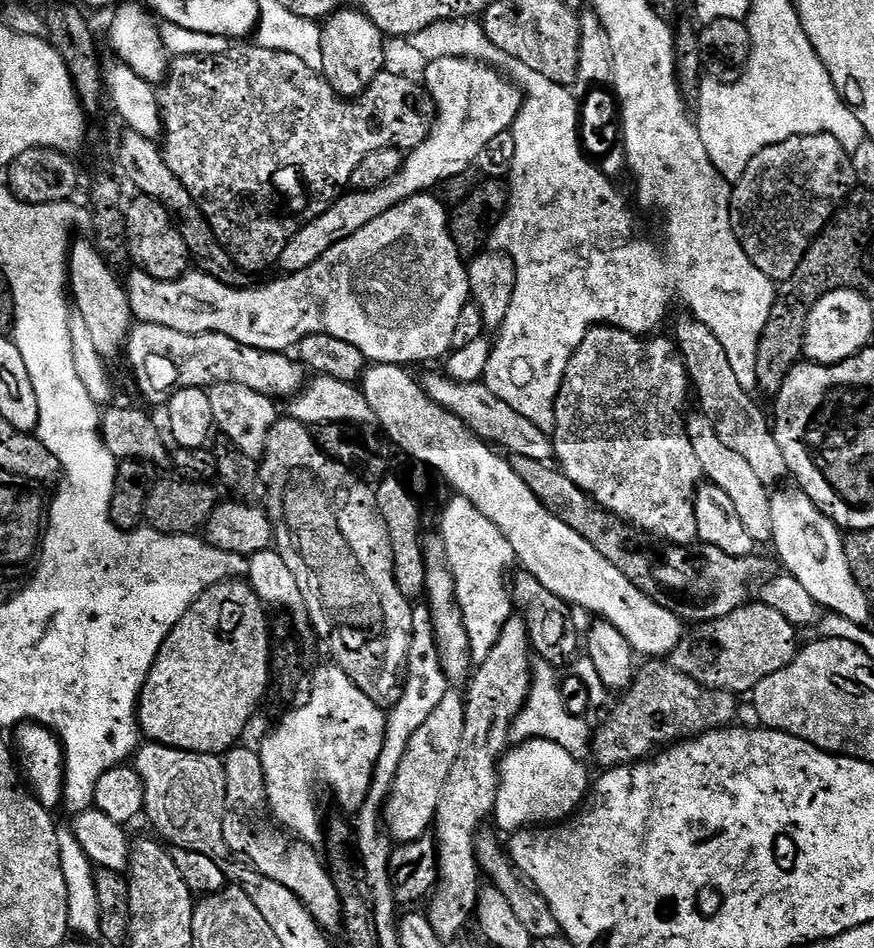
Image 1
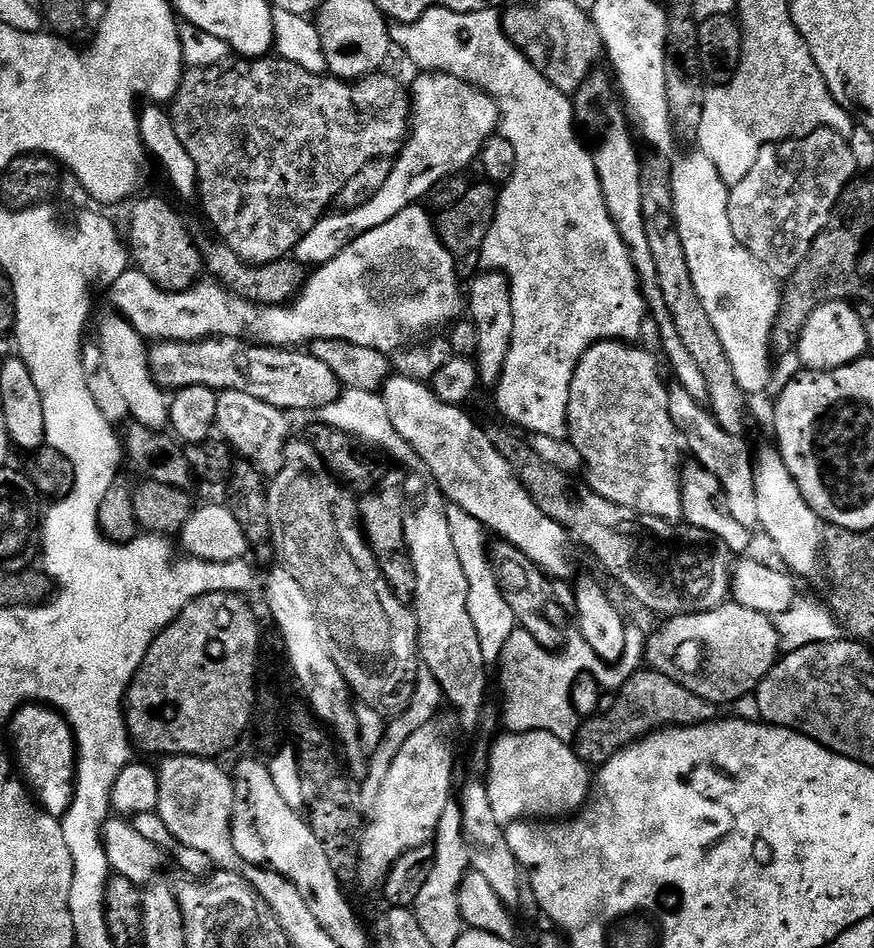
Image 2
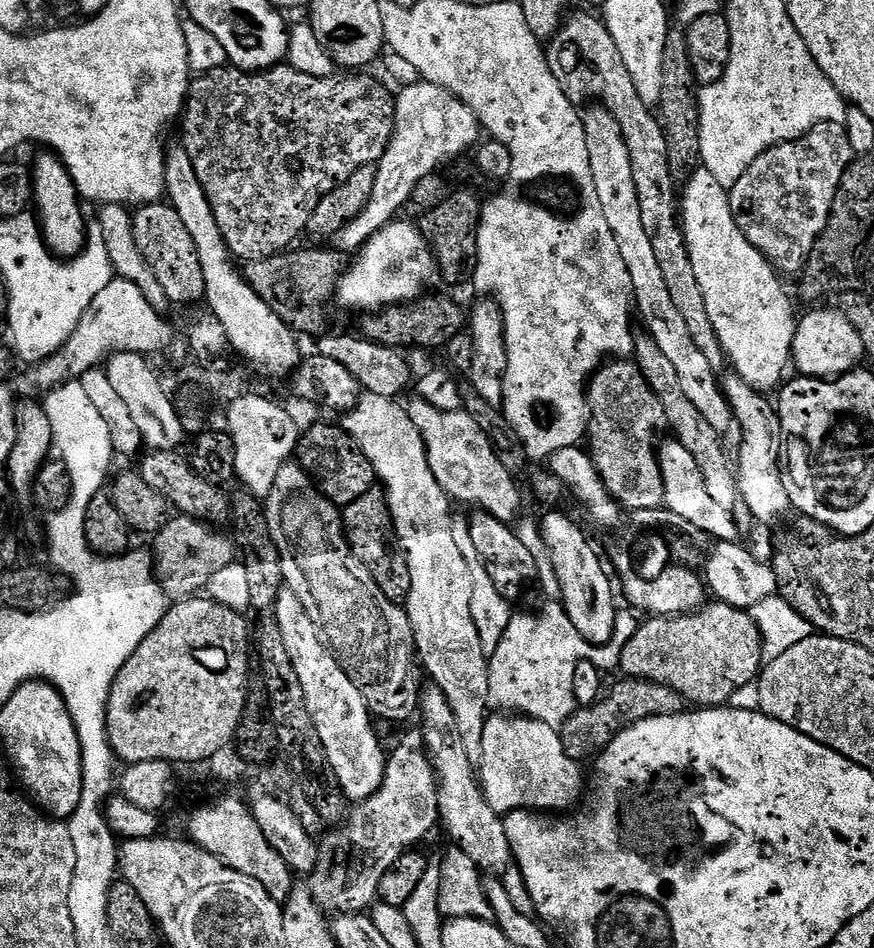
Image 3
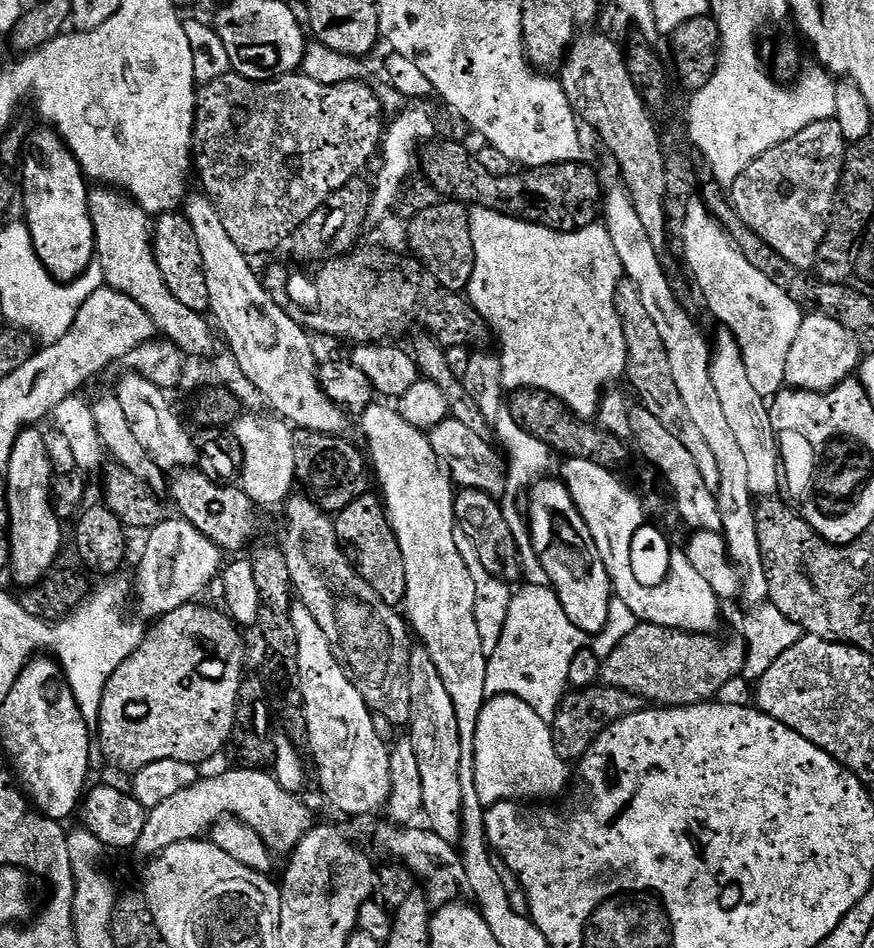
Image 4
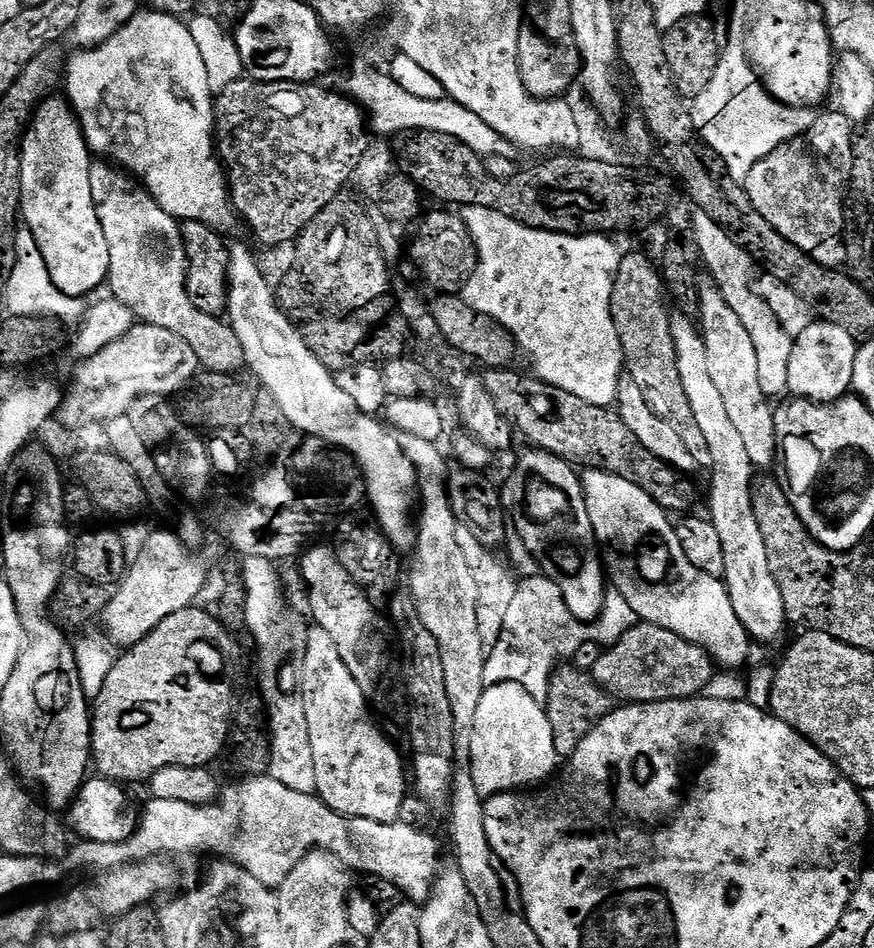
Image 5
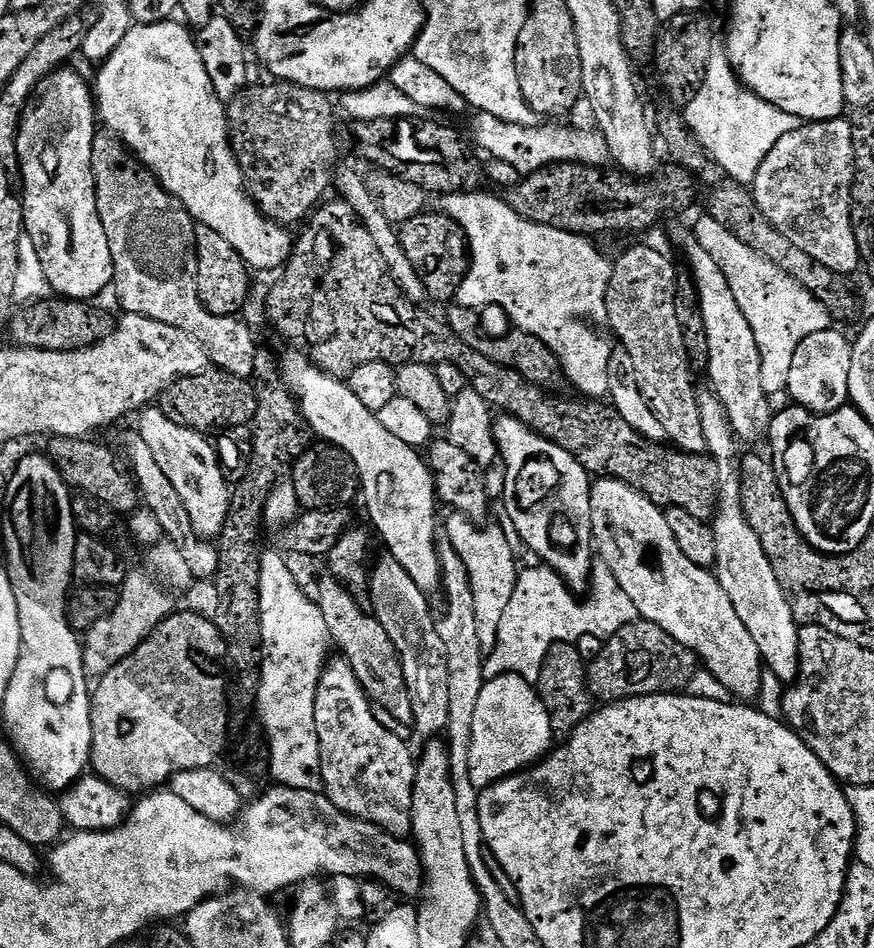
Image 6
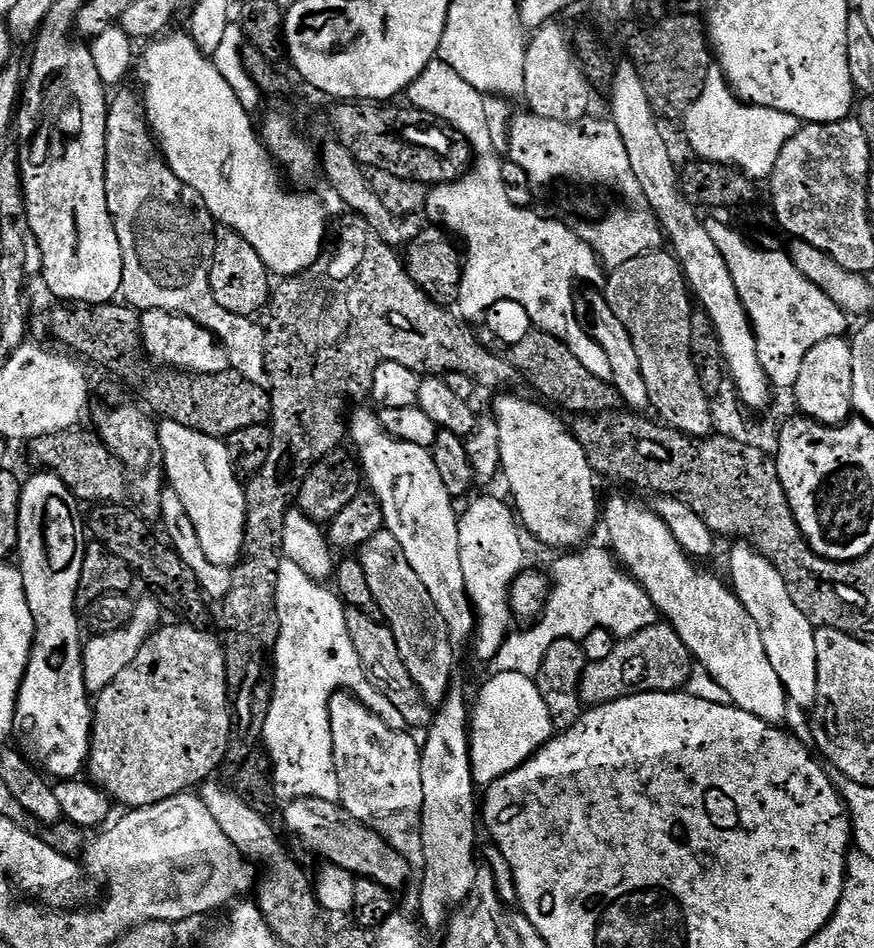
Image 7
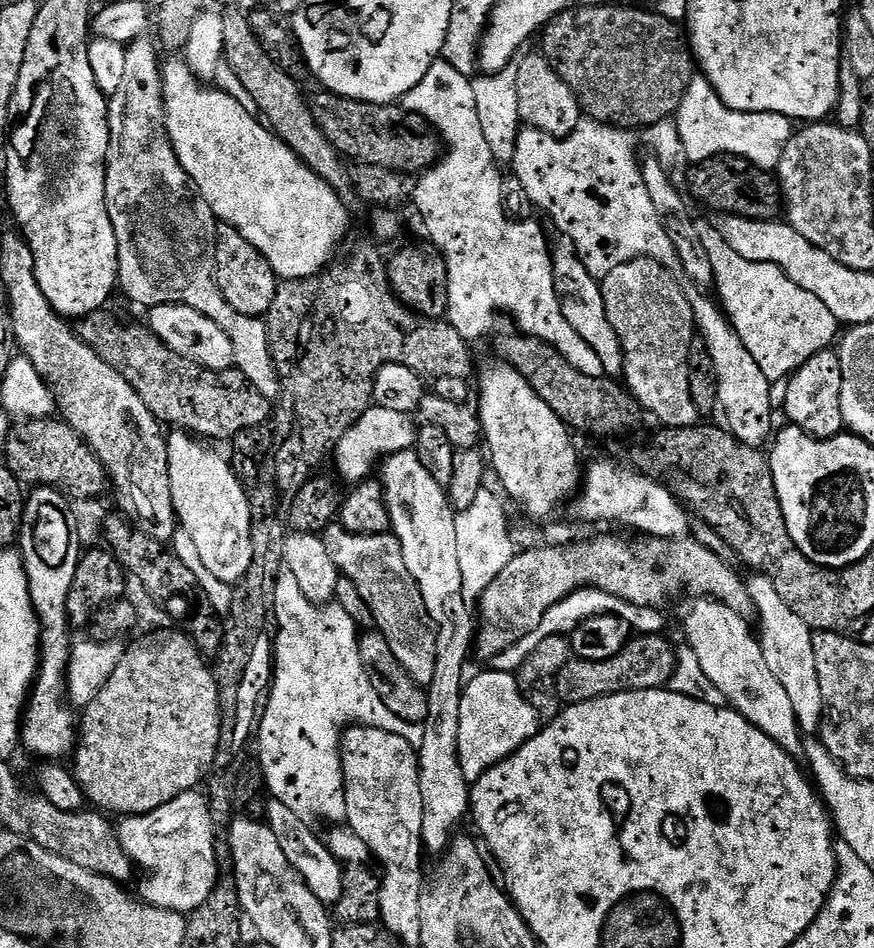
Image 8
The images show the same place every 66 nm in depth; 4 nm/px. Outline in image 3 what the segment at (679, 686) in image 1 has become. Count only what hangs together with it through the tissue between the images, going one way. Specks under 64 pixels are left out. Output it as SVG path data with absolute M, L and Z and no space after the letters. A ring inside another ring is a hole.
M636 680L636 713L632 713L632 704L628 700L619 700L618 697L612 696L605 704L596 702L591 706L581 707L565 722L562 727L564 737L564 749L568 755L572 756L577 762L584 762L584 759L595 758L604 751L606 746L620 732L622 726L627 725L633 719L645 720L655 716L673 716L679 712L685 711L686 702L670 686L655 684L649 680Z

